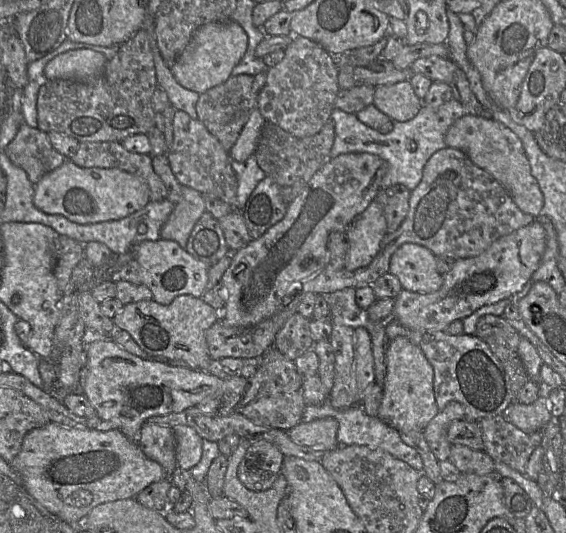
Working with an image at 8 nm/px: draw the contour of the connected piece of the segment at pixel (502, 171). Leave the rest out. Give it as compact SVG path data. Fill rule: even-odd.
M467 114L457 119L445 134L448 147L463 151L479 168L488 172L509 193L518 208L534 217L541 214L544 197L531 174L529 160L521 140L508 127L492 119Z

